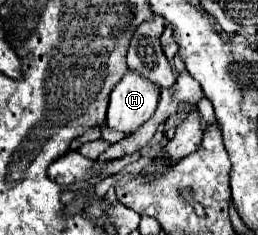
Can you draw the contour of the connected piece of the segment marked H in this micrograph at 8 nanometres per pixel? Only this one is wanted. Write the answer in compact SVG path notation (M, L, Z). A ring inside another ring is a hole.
M129 68L111 92L107 126L133 134L155 112L159 92L159 86Z

